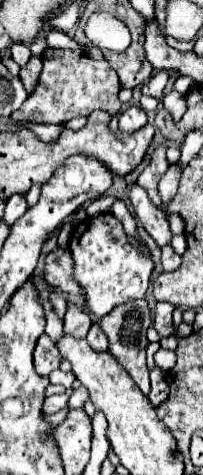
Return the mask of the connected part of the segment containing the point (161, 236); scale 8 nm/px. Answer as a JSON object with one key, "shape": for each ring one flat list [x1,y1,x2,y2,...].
{"shape":[[134,184,130,188,130,202,134,206,134,214,136,218,140,220,140,224,144,226,144,230,156,240,156,244,162,248,166,244,172,242,172,232,170,232,170,226,168,226,168,220,164,218,162,210,156,208,146,190,138,184]]}

